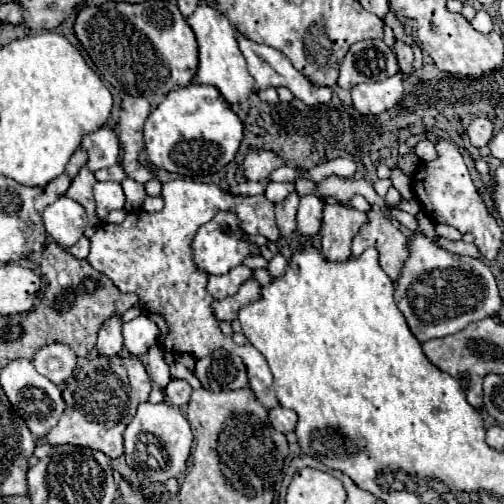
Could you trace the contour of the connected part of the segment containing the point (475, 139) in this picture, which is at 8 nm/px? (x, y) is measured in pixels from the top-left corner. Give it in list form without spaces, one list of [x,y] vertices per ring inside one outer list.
[[[476,118],[468,126],[466,136],[468,136],[468,140],[470,140],[472,146],[484,148],[492,140],[492,136],[494,136],[494,124],[490,120],[486,120],[486,118]]]

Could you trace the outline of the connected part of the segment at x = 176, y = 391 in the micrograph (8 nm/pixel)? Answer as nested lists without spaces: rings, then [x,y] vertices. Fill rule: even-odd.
[[[170,380],[170,384],[164,388],[166,400],[170,404],[188,404],[192,396],[192,388],[186,380]]]

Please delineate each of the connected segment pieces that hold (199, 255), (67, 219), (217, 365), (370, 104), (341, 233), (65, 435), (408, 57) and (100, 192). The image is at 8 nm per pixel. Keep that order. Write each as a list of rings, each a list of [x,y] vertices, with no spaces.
[[[218,212],[216,218],[204,224],[192,240],[192,258],[194,258],[194,266],[198,268],[198,272],[204,272],[208,276],[222,276],[222,274],[228,274],[230,268],[242,264],[242,260],[248,254],[258,254],[258,246],[244,242],[242,234],[244,232],[238,226],[236,214],[232,212]]]
[[[68,196],[58,198],[54,204],[46,206],[44,214],[46,232],[56,244],[70,248],[74,246],[86,230],[86,210]]]
[[[216,350],[196,362],[194,376],[202,382],[204,388],[220,390],[238,390],[248,386],[246,366],[240,356],[234,356],[226,350]]]
[[[394,74],[382,82],[356,84],[352,88],[352,104],[360,114],[382,114],[396,106],[404,96],[400,74]]]
[[[326,204],[322,220],[322,254],[328,260],[346,260],[356,230],[366,222],[366,214],[340,204]]]
[[[96,356],[86,360],[62,390],[62,398],[66,402],[62,418],[36,444],[74,444],[100,450],[108,458],[120,458],[124,454],[122,434],[136,414],[136,406],[148,400],[150,386],[150,378],[138,356]]]
[[[396,40],[396,44],[394,44],[394,50],[396,50],[396,56],[398,56],[400,72],[402,72],[402,74],[406,74],[406,76],[410,76],[410,74],[414,72],[414,66],[412,66],[412,62],[414,62],[414,54],[412,54],[412,48]]]
[[[96,182],[94,200],[96,200],[96,212],[102,220],[106,218],[106,212],[122,210],[126,204],[124,190],[118,182]]]

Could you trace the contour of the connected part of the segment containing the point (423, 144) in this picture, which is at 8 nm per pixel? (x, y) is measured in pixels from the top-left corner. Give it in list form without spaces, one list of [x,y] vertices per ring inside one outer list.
[[[420,140],[420,142],[416,142],[414,154],[416,154],[422,162],[430,162],[432,158],[436,158],[436,150],[434,150],[434,144],[432,144],[430,140]]]

